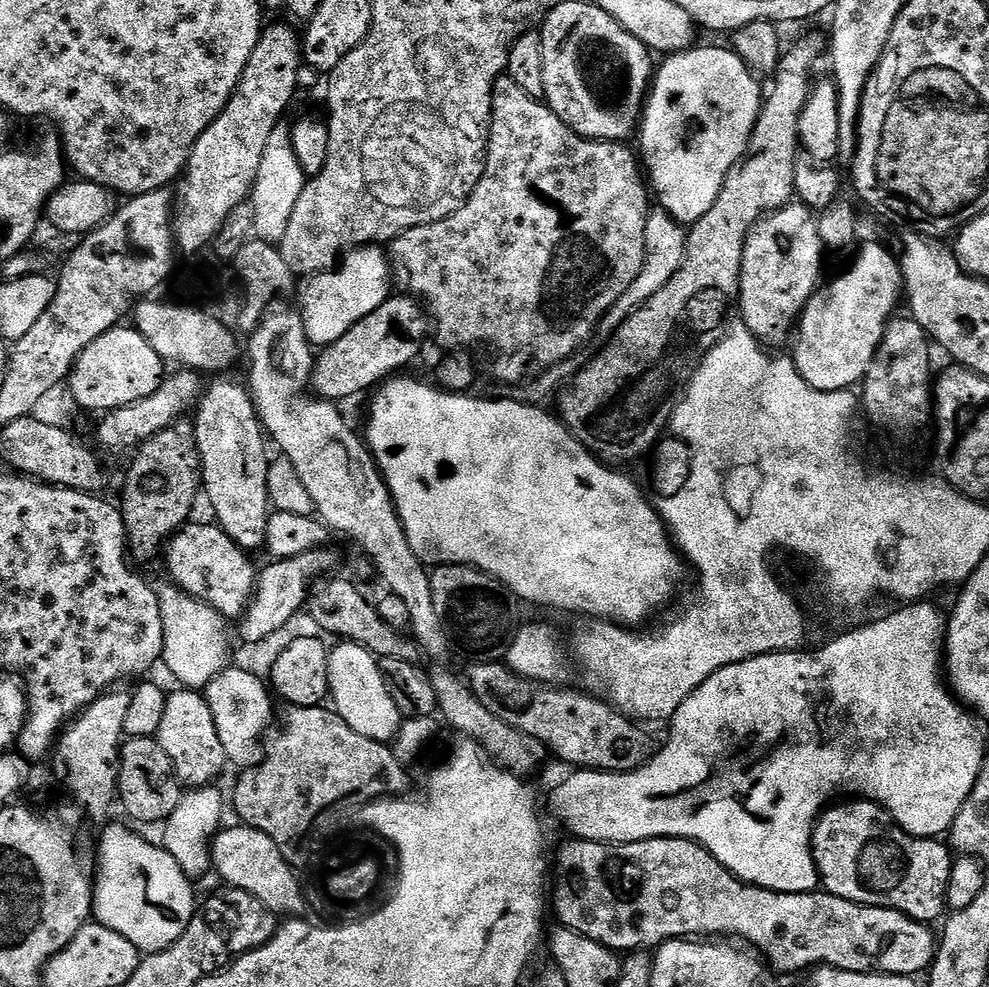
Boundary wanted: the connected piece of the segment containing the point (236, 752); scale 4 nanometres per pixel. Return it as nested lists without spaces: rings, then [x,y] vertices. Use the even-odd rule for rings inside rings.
[[[229,666],[223,668],[202,690],[210,706],[210,714],[214,714],[214,726],[218,726],[218,739],[226,749],[229,761],[233,765],[237,764],[240,770],[259,764],[262,737],[273,727],[274,696],[267,687],[264,688],[260,688],[260,680],[254,673]]]

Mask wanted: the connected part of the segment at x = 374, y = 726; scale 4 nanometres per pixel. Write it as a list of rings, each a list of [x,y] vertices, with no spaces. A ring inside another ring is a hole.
[[[340,642],[337,645],[328,653],[328,691],[334,711],[342,717],[346,726],[350,726],[350,730],[358,730],[358,734],[366,734],[366,738],[395,741],[400,733],[402,714],[394,698],[390,698],[380,660],[358,644]]]

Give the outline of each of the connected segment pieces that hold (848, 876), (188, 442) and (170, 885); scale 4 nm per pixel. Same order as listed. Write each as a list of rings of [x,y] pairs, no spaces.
[[[856,798],[840,803],[844,804],[837,803],[821,815],[812,834],[812,854],[816,857],[823,891],[853,900],[855,904],[867,904],[870,908],[893,908],[921,922],[939,921],[946,912],[948,883],[954,863],[953,849],[936,838],[911,836],[891,814],[871,800]]]
[[[177,420],[135,449],[132,469],[124,480],[124,497],[118,500],[118,507],[128,535],[128,551],[137,565],[150,563],[159,552],[161,555],[169,539],[193,519],[192,507],[202,492],[202,473],[196,434],[186,421]]]
[[[111,824],[100,836],[100,853],[96,856],[92,889],[95,919],[122,938],[130,938],[141,954],[166,950],[182,938],[198,911],[193,881],[182,874],[182,866],[159,843],[151,844],[138,833]]]

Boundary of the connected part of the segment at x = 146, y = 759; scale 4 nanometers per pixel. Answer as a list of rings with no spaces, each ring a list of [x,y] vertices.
[[[133,736],[123,741],[120,750],[119,803],[124,803],[128,816],[140,824],[156,824],[166,821],[178,806],[182,785],[176,779],[176,771],[170,762],[170,754],[162,750],[160,741],[151,736]]]

